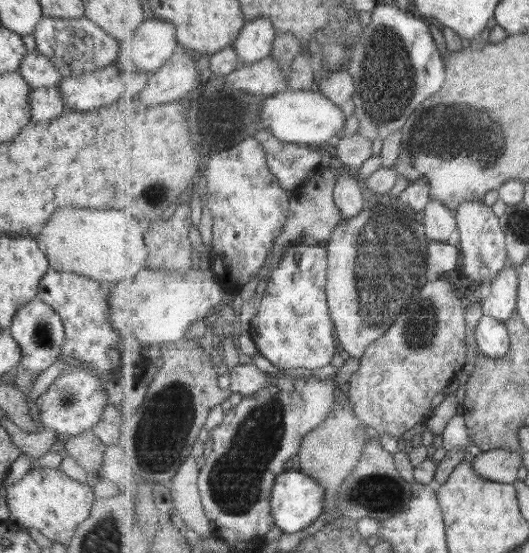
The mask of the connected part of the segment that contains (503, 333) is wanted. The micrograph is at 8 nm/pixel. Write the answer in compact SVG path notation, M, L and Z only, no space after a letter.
M484 316L477 330L478 346L488 357L501 358L513 350L512 334L506 322L497 317Z

